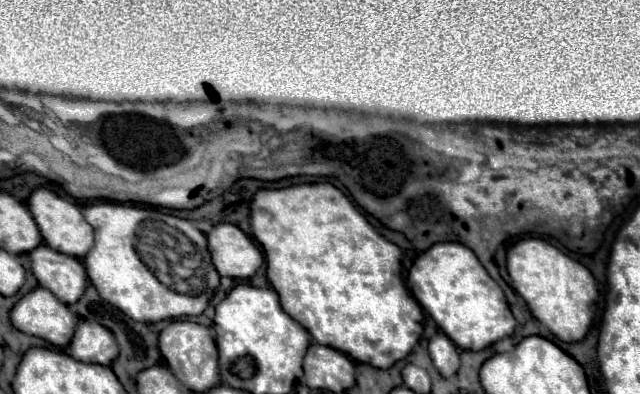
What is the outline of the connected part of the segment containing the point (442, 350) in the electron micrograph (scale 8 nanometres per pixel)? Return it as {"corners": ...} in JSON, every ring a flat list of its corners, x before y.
{"corners":[[436,333,430,339,428,351,430,351,430,357,442,377,452,377,458,371,458,367,460,367,458,349,444,333]]}

